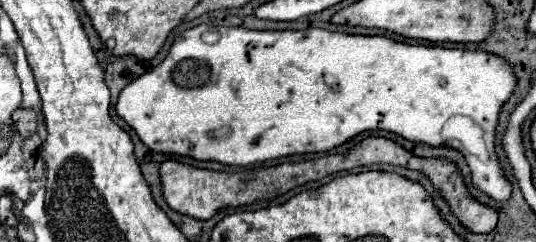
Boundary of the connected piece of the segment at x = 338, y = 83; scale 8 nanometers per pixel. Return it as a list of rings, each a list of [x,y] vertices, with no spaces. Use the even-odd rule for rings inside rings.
[[[206,24],[186,30],[176,38],[164,62],[132,80],[120,92],[116,114],[150,150],[190,156],[196,160],[214,160],[232,166],[248,166],[292,154],[328,152],[370,130],[394,132],[416,144],[446,144],[454,148],[456,144],[460,146],[460,142],[444,142],[440,134],[442,126],[450,116],[466,114],[482,126],[490,152],[488,162],[472,158],[472,184],[496,202],[506,202],[510,198],[512,184],[504,178],[494,154],[494,130],[502,104],[516,88],[516,76],[512,74],[508,62],[500,60],[500,56],[478,50],[468,52],[436,46],[412,46],[384,36],[352,36],[322,28],[260,32],[222,26],[216,30],[220,34],[216,44],[202,42]],[[224,126],[230,128],[230,132],[218,140],[212,140],[210,132]]]

